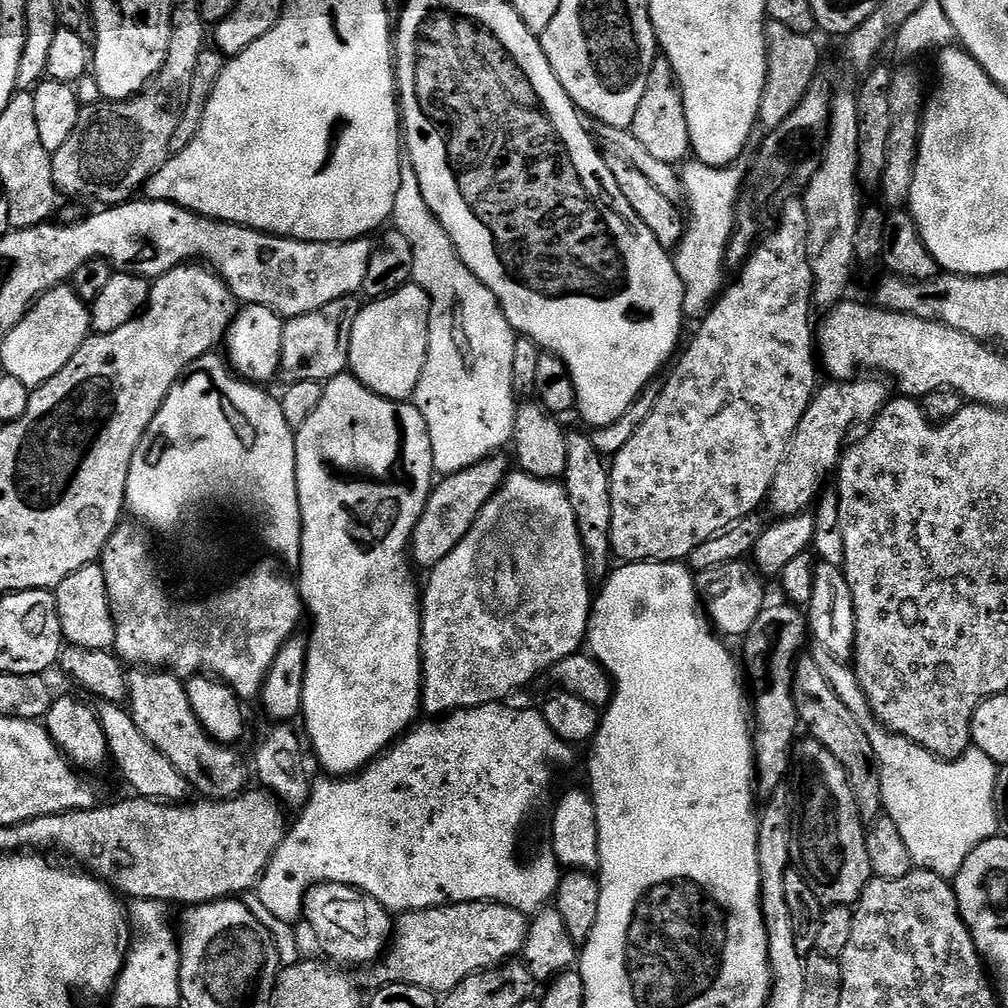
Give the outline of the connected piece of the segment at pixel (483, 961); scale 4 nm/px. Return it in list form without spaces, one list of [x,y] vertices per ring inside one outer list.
[[[486,900],[405,912],[395,921],[390,947],[375,965],[375,983],[413,984],[422,986],[422,990],[447,994],[468,976],[519,957],[529,923],[525,913]]]

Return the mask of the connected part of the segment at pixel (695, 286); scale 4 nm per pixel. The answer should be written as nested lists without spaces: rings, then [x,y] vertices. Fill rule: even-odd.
[[[693,159],[682,168],[682,196],[688,199],[686,227],[680,245],[674,249],[678,278],[684,283],[685,317],[703,318],[712,311],[713,304],[720,299],[726,288],[726,261],[728,243],[736,231],[736,203],[740,201],[745,187],[749,165],[744,162],[726,168],[715,168]]]

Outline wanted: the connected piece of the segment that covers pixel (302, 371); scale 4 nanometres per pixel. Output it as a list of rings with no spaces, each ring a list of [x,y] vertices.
[[[343,296],[310,314],[291,317],[282,330],[282,354],[280,355],[279,375],[285,376],[288,382],[327,382],[335,376],[345,375],[348,368],[348,351],[350,350],[350,334],[354,330],[354,322],[358,318],[362,304],[356,296]]]

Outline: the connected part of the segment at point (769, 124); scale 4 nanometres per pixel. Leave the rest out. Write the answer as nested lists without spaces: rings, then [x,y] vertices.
[[[769,23],[768,33],[768,77],[760,103],[759,123],[765,124],[765,129],[771,130],[782,126],[794,110],[806,98],[810,86],[818,79],[816,72],[820,68],[820,48],[815,44],[815,39],[806,34],[797,34],[795,30],[789,30],[787,26]]]

